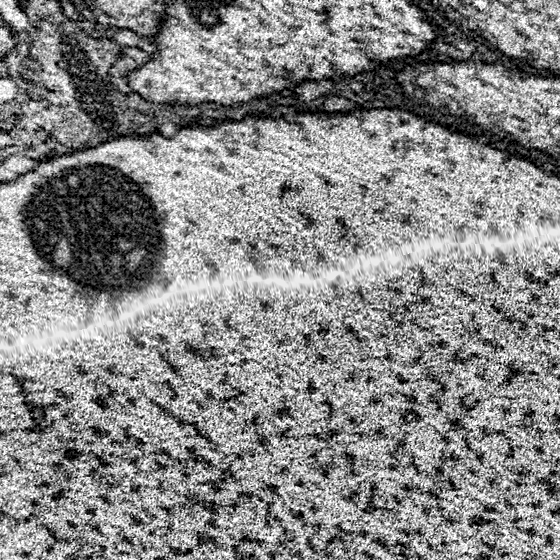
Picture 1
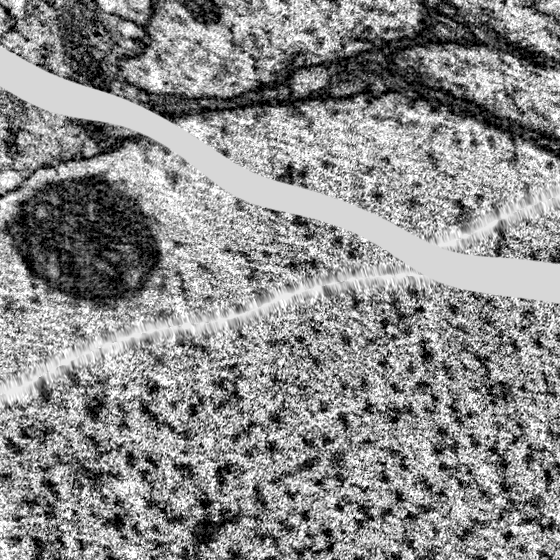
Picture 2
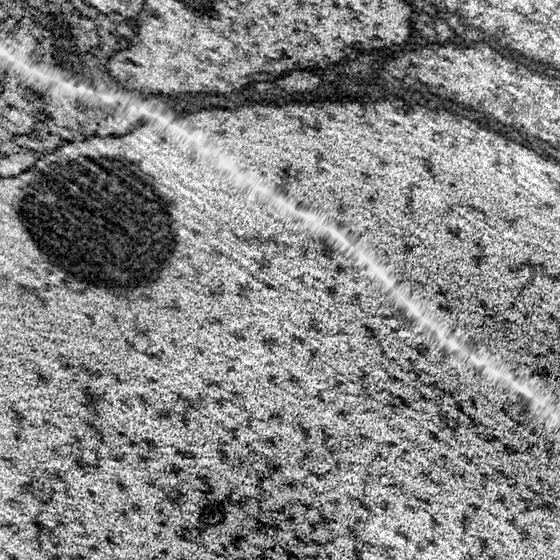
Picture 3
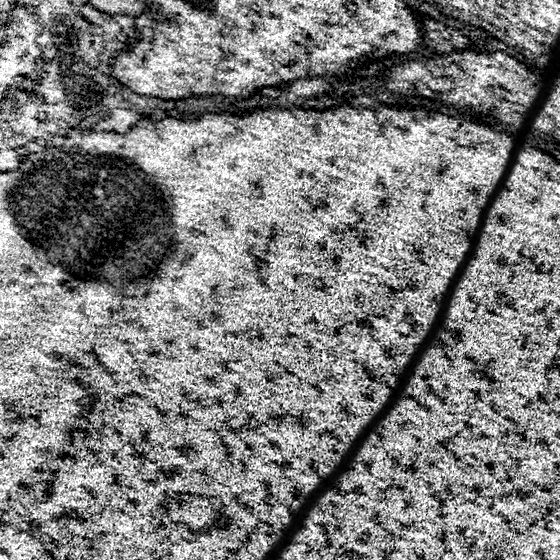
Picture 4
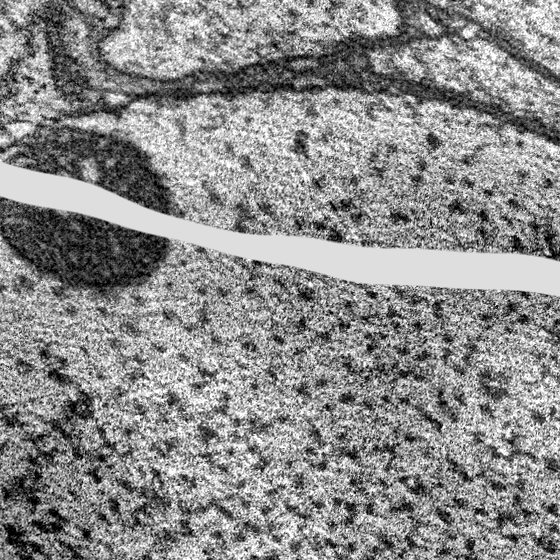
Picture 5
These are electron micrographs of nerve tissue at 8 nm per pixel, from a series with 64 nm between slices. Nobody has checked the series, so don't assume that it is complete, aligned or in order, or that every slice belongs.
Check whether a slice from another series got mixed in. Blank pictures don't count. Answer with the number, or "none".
none

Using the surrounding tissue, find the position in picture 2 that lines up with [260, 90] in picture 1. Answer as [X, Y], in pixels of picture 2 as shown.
[262, 84]

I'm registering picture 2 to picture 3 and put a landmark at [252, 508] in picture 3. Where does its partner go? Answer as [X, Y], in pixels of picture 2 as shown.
[246, 521]

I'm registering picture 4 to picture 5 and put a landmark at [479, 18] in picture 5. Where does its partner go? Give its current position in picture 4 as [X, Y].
[497, 30]

